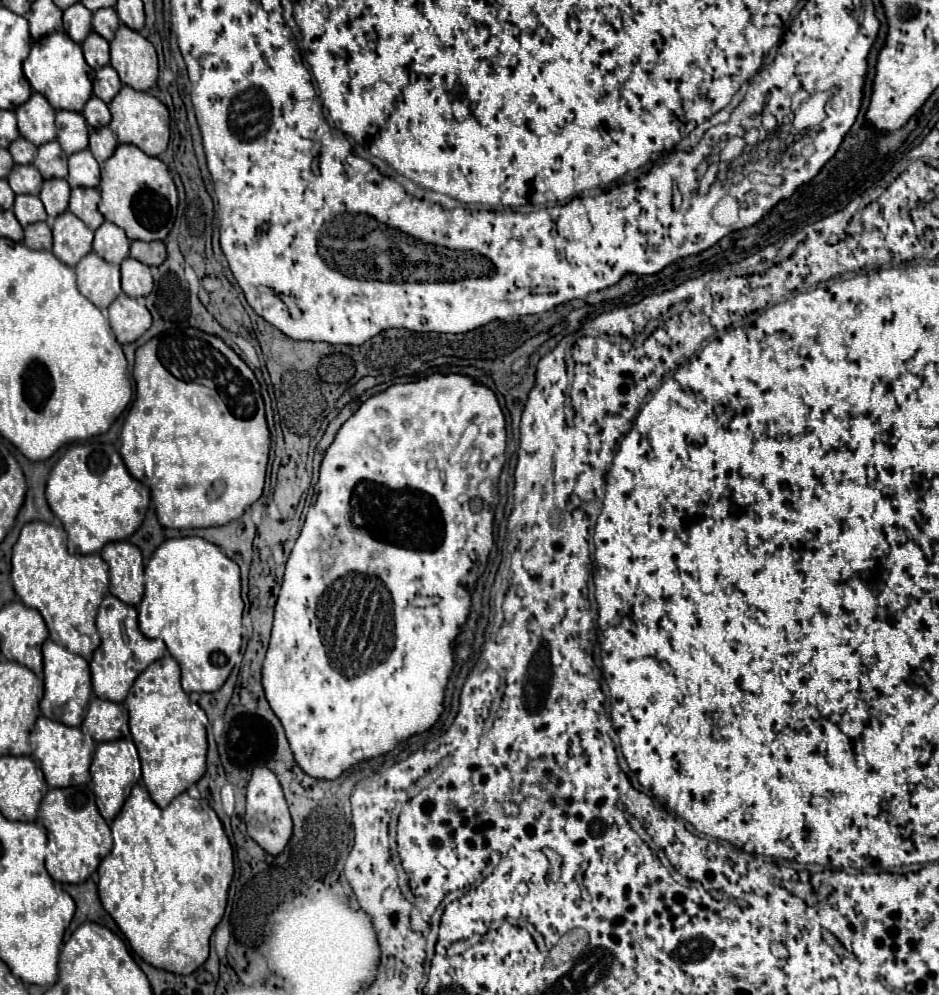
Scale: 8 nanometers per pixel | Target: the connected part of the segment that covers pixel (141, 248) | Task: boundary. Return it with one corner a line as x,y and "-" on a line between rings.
133,241
131,249
129,249
129,255
133,259
145,263
145,265
161,265
165,261
165,257
167,257
163,241
151,241
151,243

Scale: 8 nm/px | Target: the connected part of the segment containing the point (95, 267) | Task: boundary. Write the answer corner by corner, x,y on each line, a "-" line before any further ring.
93,251
75,265
75,273
79,293
85,295
101,311
105,311
121,293
119,267
107,263

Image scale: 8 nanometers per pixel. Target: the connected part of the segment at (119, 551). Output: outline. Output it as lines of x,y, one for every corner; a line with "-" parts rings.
129,541
107,543
101,557
109,565
111,593
127,605
139,605
143,599
143,557
139,547

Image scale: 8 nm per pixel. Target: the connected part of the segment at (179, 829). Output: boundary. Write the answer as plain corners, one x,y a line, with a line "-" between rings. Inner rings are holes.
143,785
131,789
129,799
111,823
113,849
99,865
99,897
115,919
131,949
153,967
189,975
209,957
209,937
221,921
227,905
227,889
233,877
233,849
215,811
187,793
177,795
169,807
157,807

